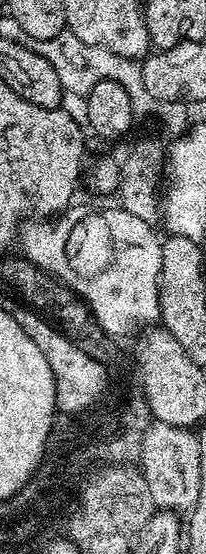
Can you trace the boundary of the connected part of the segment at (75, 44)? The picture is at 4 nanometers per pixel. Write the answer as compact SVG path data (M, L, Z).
M66 30L56 38L36 41L33 47L35 52L45 57L49 64L53 66L64 91L70 95L71 93L77 94L81 98L90 93L97 82L116 80L125 86L126 92L130 96L132 113L136 117L147 116L159 106L158 101L144 86L140 67L134 61L125 59L118 52L112 51L111 48L81 42L76 35Z

